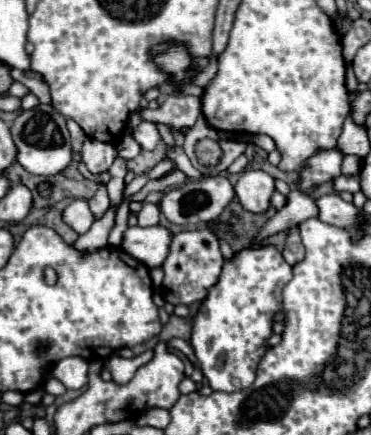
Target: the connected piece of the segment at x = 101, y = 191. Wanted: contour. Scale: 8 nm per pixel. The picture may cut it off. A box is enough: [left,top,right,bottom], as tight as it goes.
[88,183,110,217]

